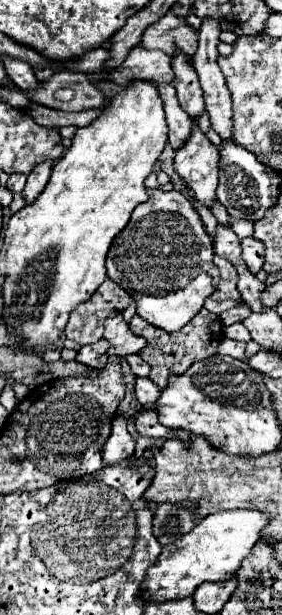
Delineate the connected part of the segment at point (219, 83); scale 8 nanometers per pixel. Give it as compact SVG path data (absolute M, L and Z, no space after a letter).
M211 17L203 19L201 21L201 27L199 27L199 49L197 53L191 57L191 63L199 75L199 81L201 81L201 89L205 93L205 105L207 105L207 111L211 115L211 127L221 135L221 139L231 139L231 93L225 85L225 77L217 65L217 57L219 57L219 51L217 51L217 45L221 43L219 41L219 21L211 21Z

